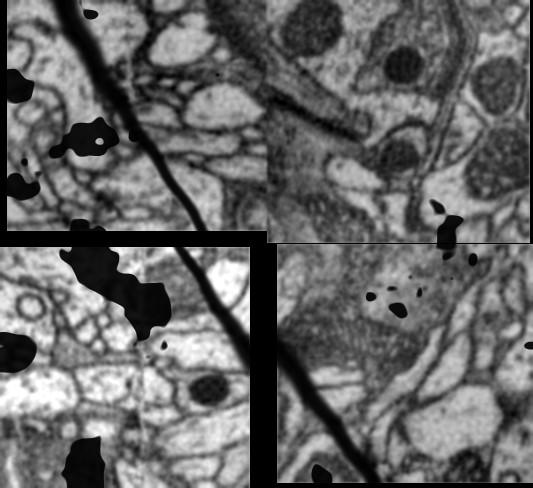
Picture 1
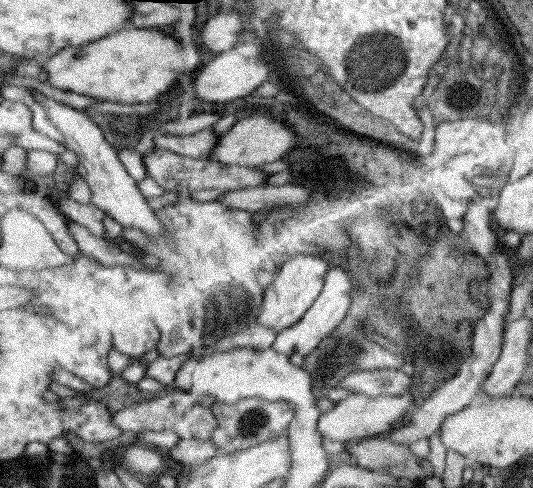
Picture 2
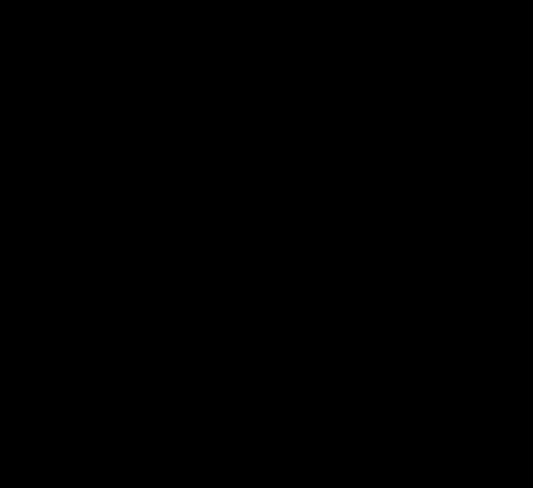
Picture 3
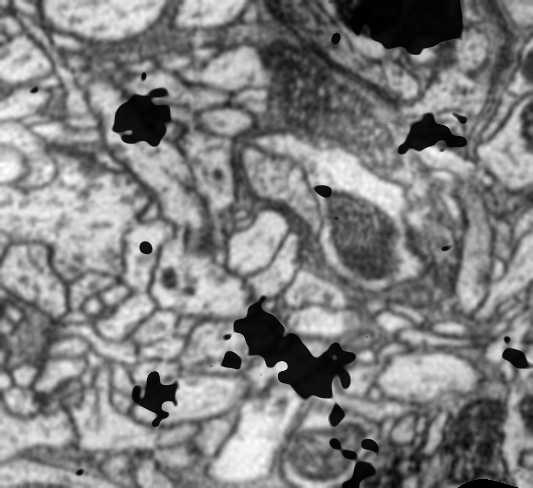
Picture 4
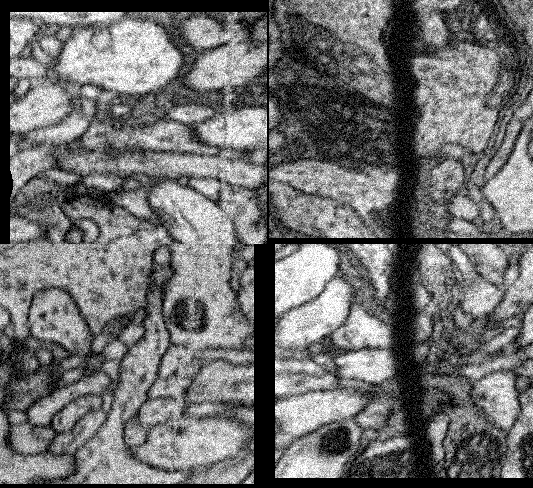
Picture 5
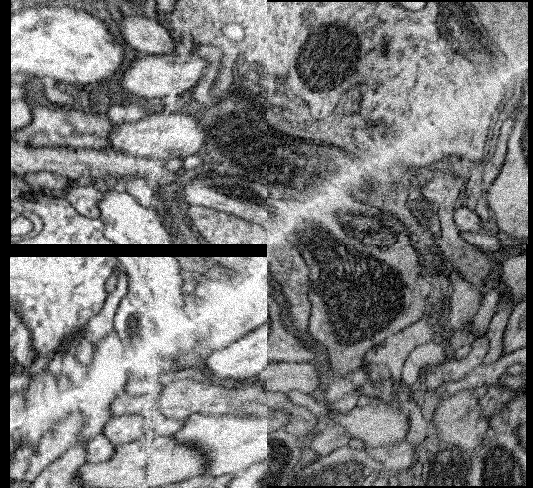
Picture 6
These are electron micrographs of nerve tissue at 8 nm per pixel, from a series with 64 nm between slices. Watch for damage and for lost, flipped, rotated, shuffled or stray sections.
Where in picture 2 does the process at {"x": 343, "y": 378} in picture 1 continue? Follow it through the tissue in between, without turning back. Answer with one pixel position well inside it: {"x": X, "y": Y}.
{"x": 385, "y": 382}

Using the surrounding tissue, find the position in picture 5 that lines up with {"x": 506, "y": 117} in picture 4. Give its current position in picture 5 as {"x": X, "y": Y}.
{"x": 513, "y": 149}

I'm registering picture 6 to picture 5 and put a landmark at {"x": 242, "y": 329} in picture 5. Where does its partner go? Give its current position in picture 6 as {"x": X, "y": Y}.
{"x": 213, "y": 347}

